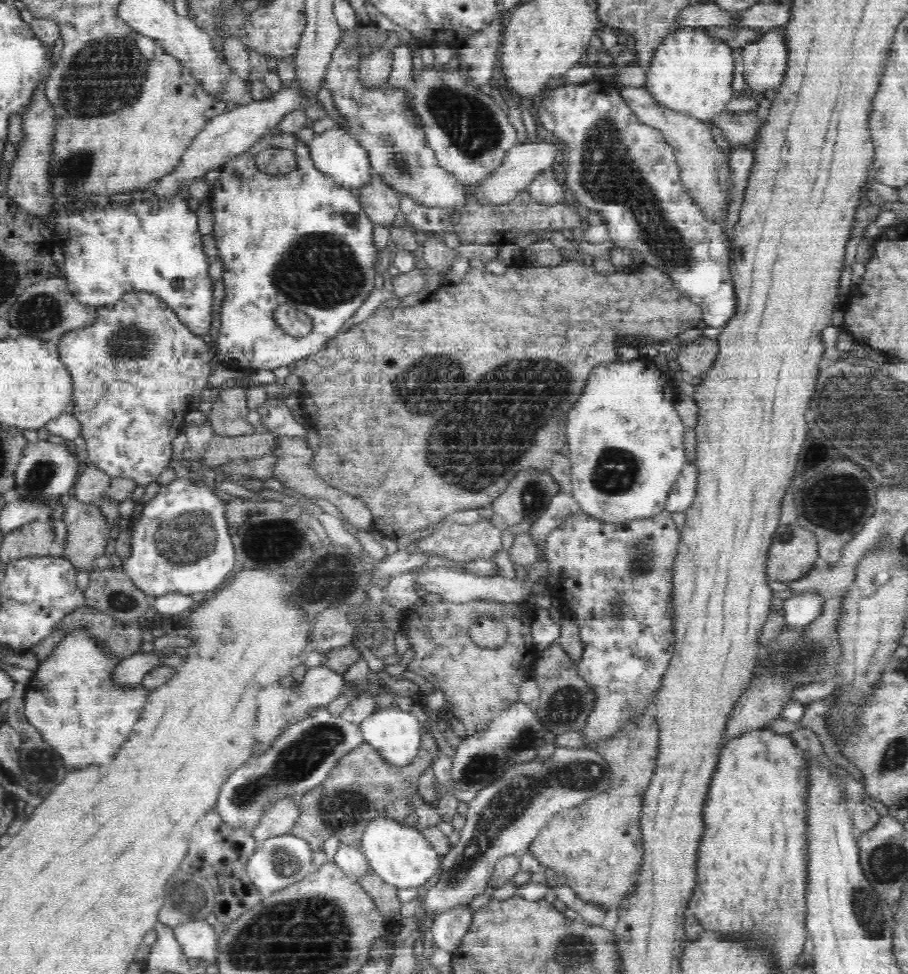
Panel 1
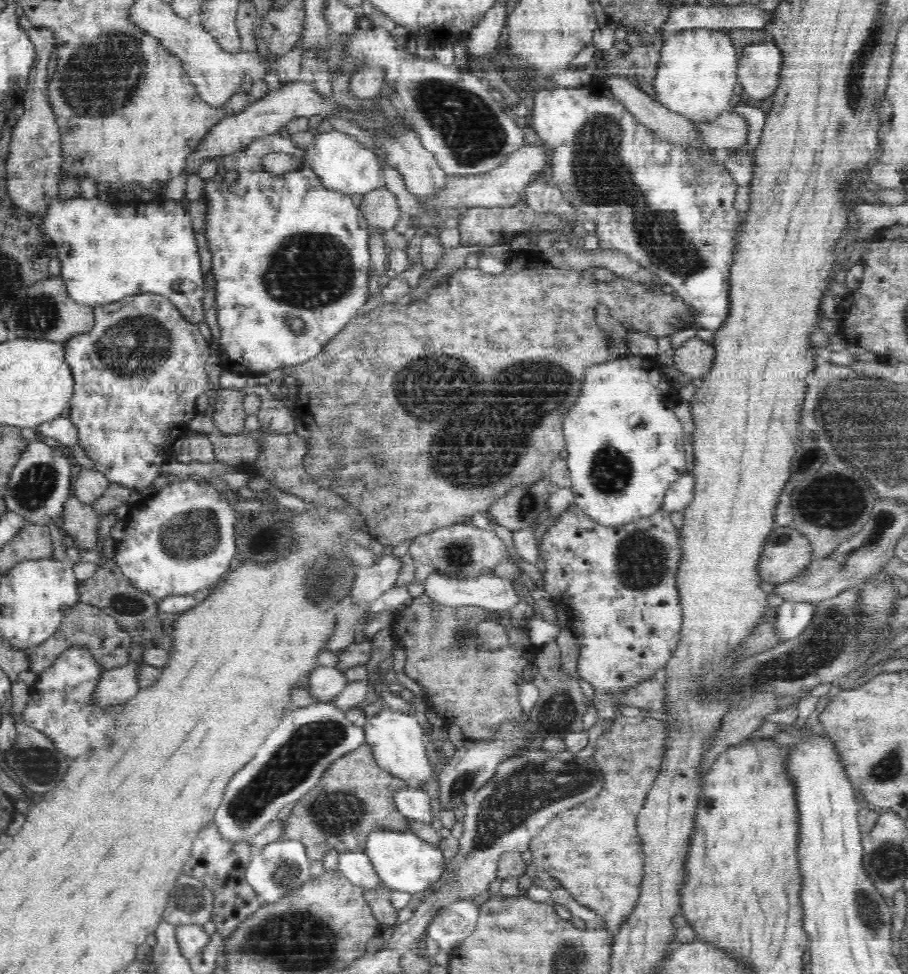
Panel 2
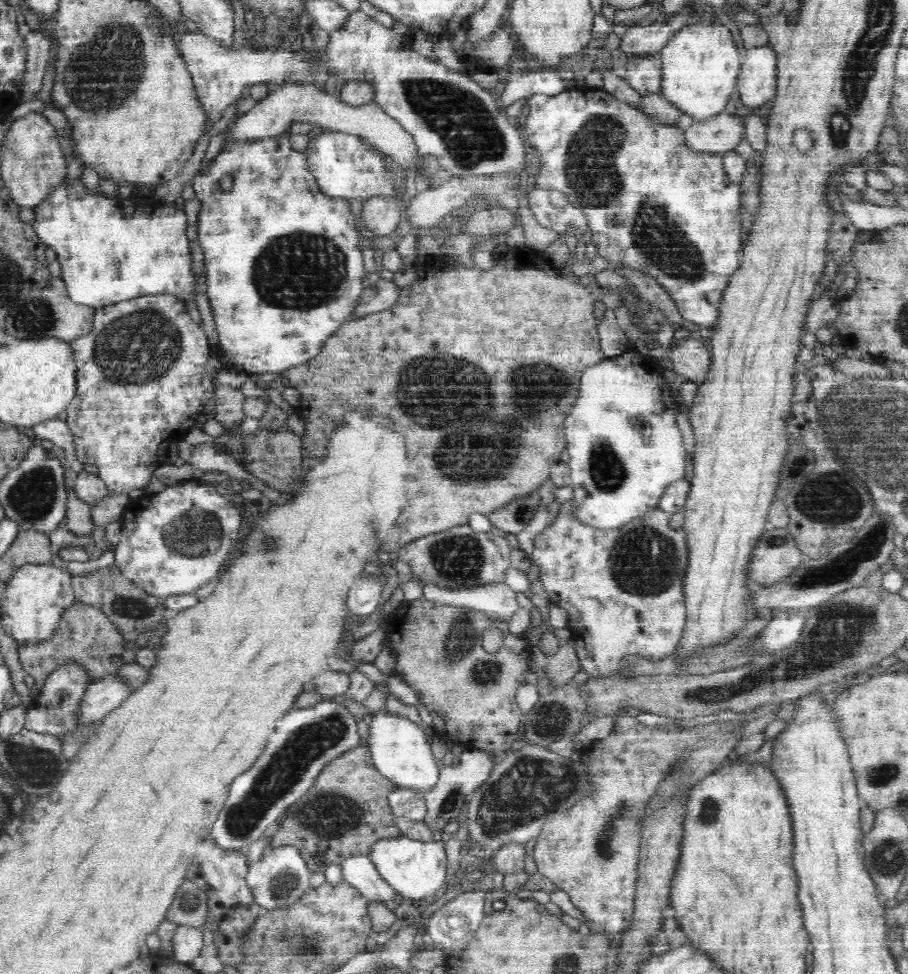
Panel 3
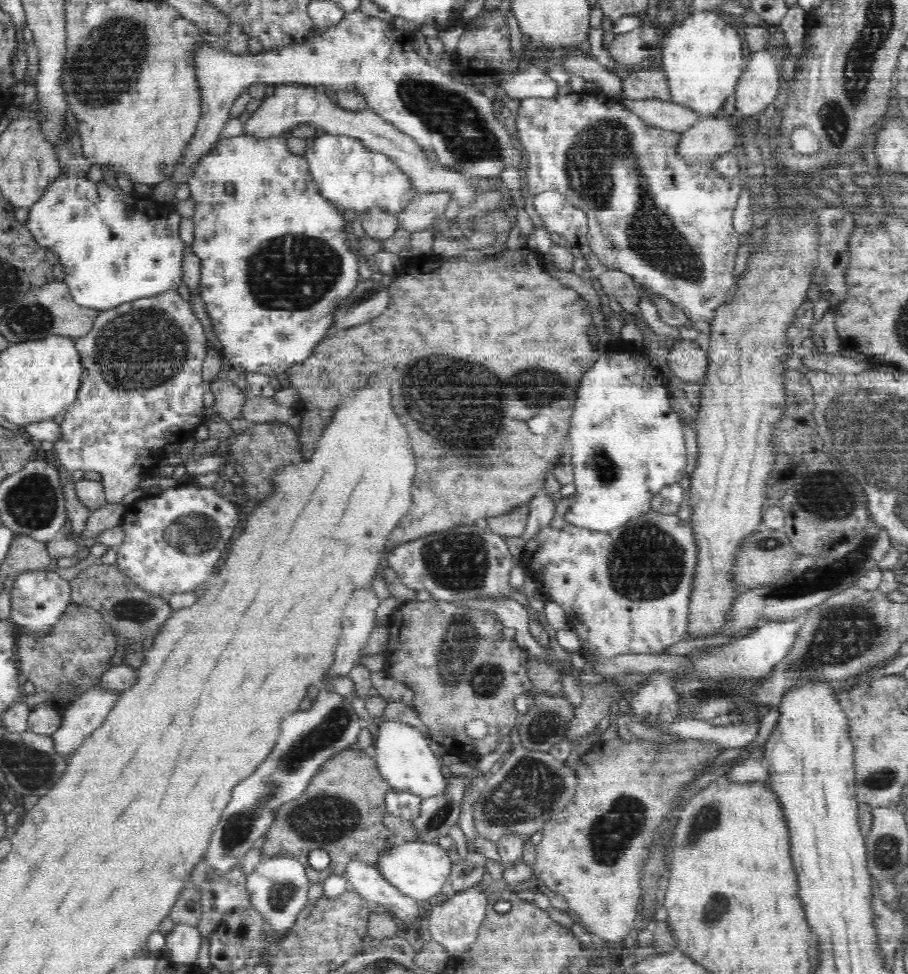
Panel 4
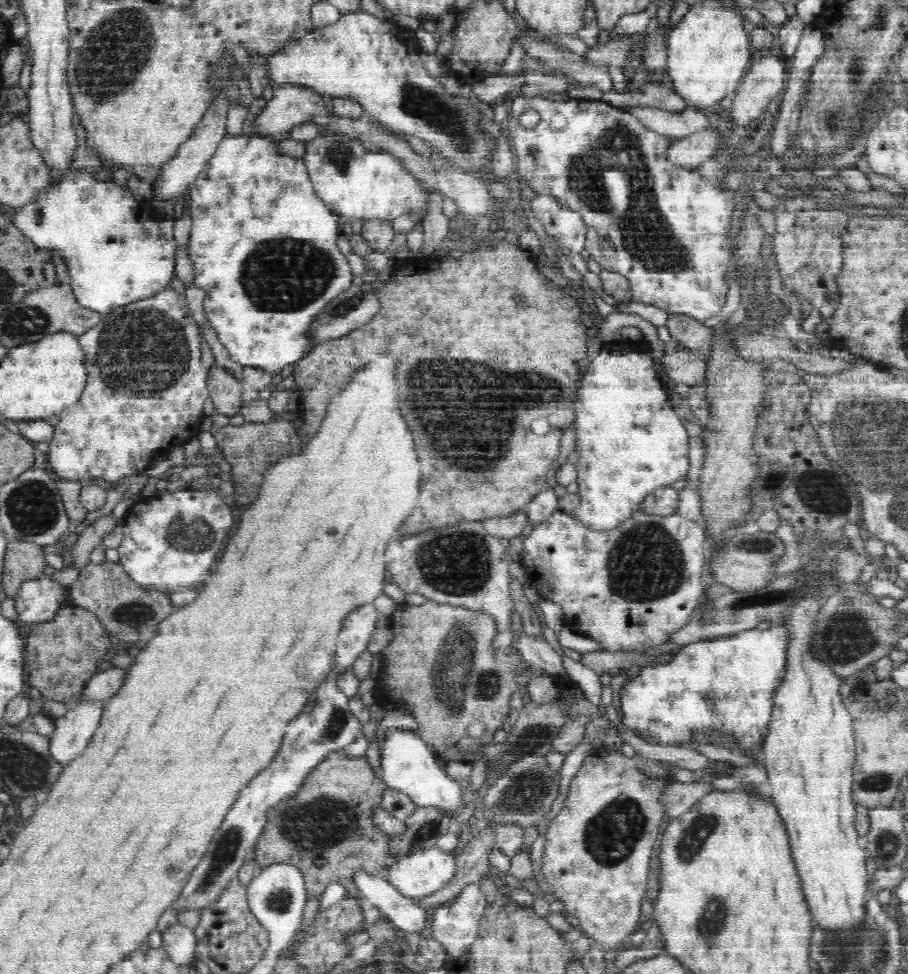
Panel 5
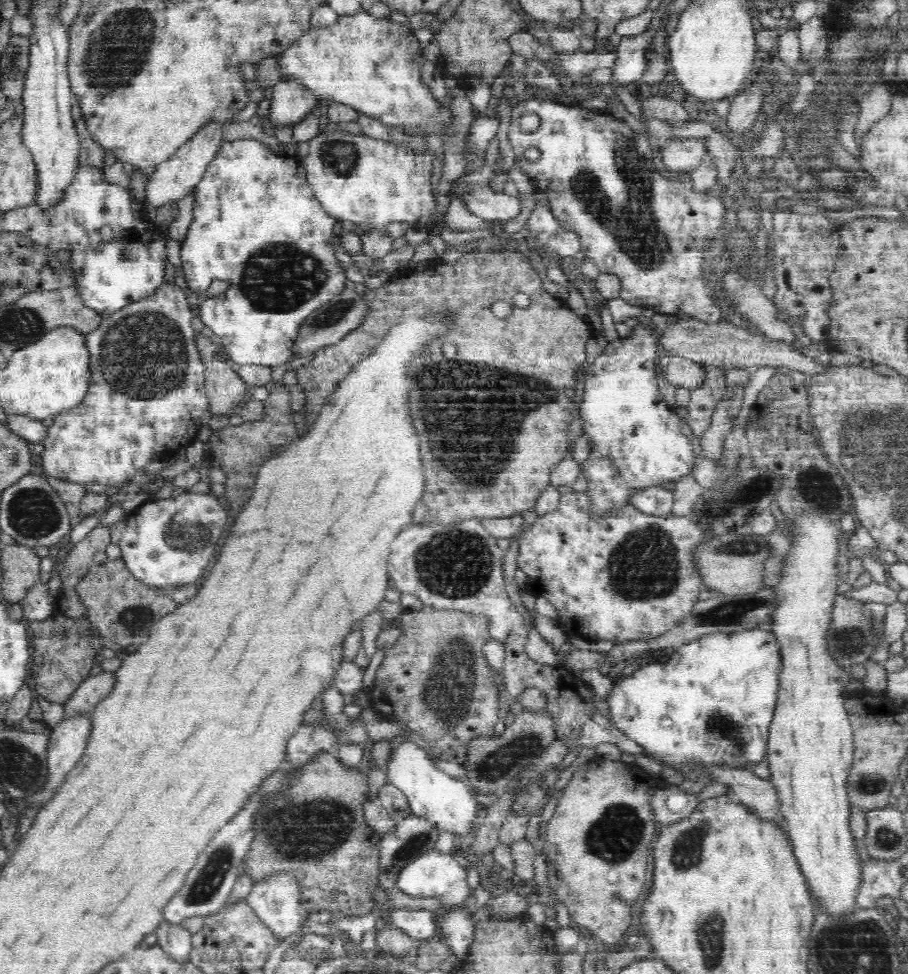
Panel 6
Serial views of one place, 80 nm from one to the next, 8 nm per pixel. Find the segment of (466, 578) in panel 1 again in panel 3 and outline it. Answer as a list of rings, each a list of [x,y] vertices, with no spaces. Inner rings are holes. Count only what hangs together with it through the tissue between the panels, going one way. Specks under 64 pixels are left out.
[[[492,582],[476,588],[462,588],[462,590],[444,590],[433,584],[424,584],[421,589],[422,596],[428,602],[472,608],[502,622],[510,622],[520,608],[514,602],[513,590],[504,582]]]

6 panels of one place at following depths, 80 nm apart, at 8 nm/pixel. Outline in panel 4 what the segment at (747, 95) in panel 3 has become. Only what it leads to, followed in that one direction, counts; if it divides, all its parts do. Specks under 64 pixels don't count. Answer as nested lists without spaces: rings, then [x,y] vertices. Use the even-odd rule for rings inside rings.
[[[770,49],[748,52],[744,72],[739,76],[735,90],[735,107],[729,110],[733,117],[758,115],[768,104],[772,104],[778,99],[780,88],[780,69],[778,68],[778,61]]]

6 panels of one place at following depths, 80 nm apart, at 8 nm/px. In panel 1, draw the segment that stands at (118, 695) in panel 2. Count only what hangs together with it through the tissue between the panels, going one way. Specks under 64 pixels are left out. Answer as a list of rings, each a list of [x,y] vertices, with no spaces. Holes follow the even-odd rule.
[[[158,648],[151,653],[135,653],[132,657],[120,661],[115,670],[115,680],[120,682],[120,685],[127,686],[128,689],[136,689],[142,686],[144,676],[147,676],[150,670],[154,670],[157,666],[162,666],[160,663],[160,655]]]

